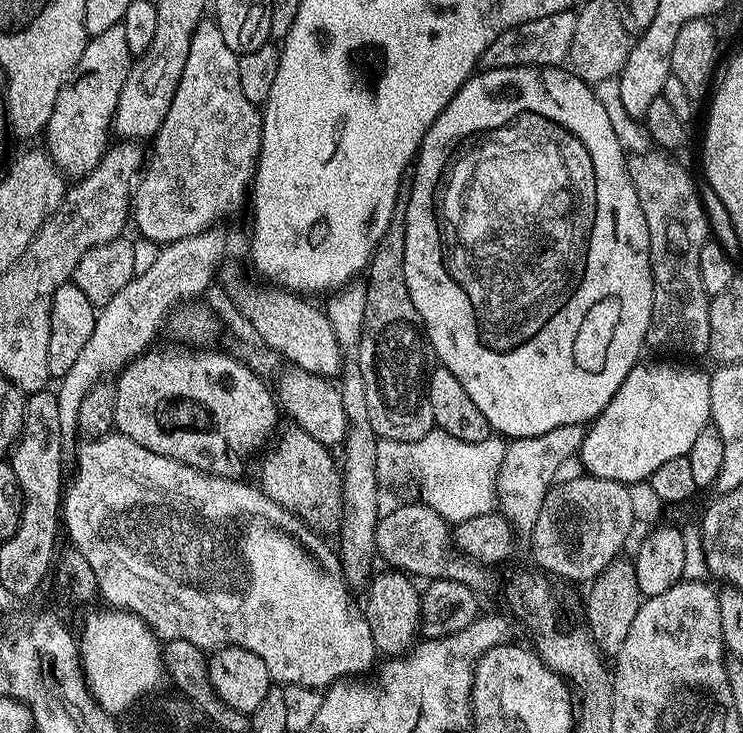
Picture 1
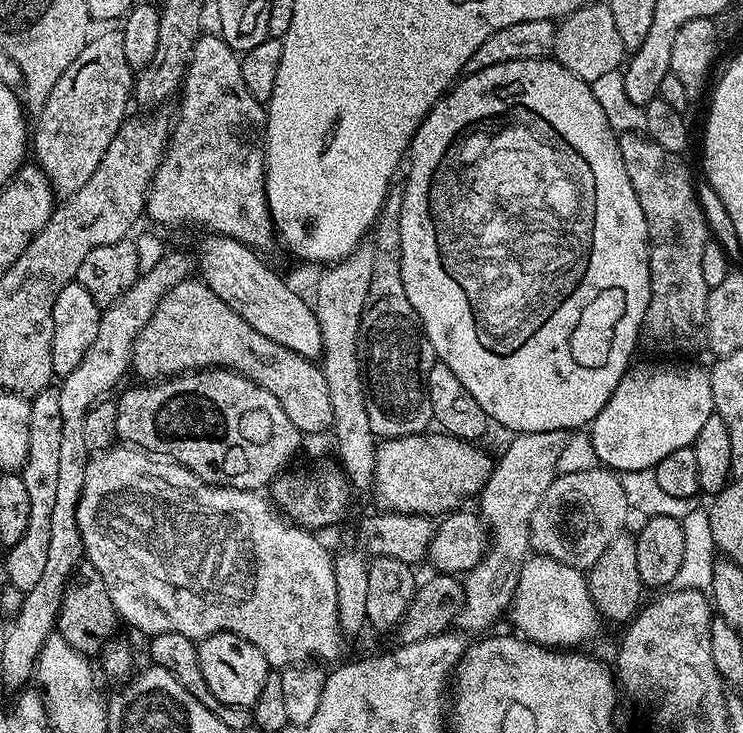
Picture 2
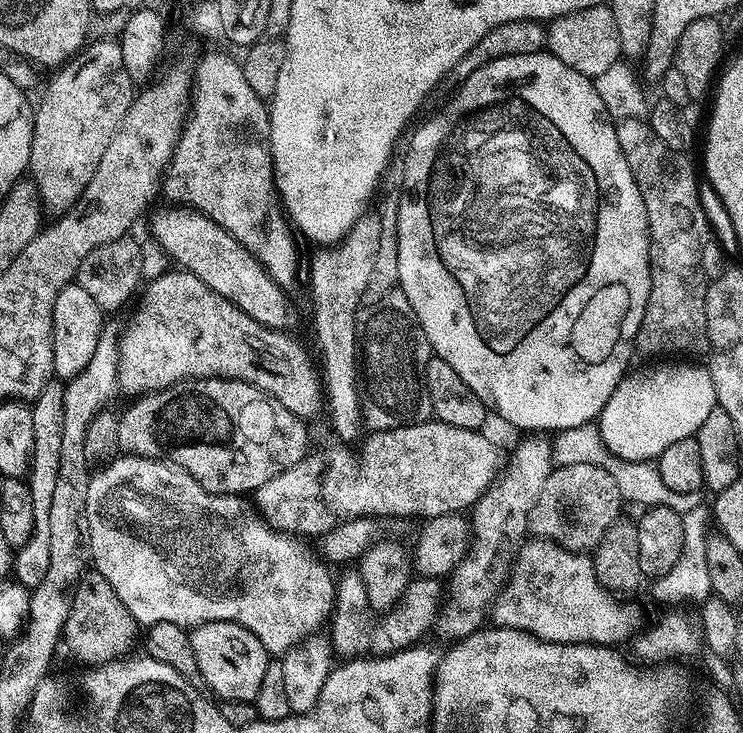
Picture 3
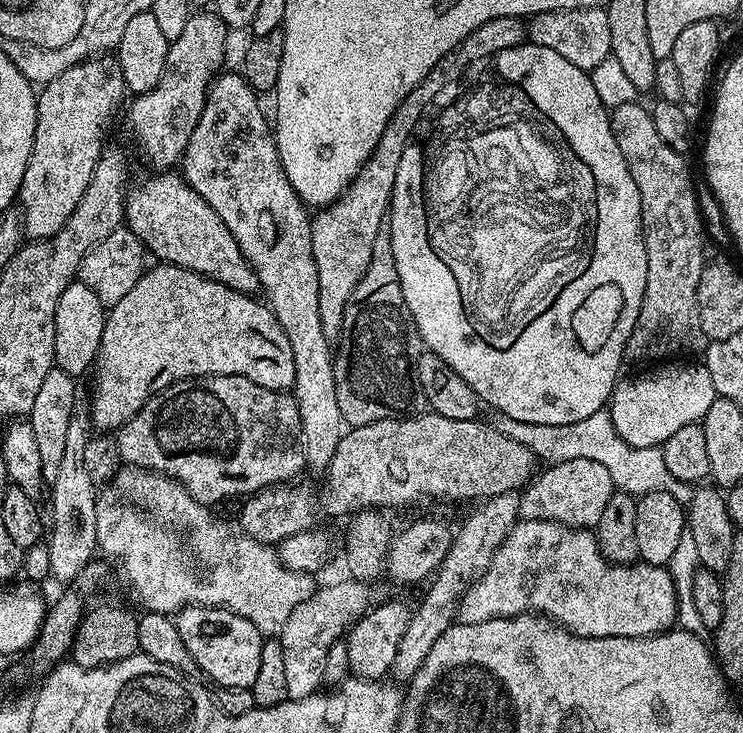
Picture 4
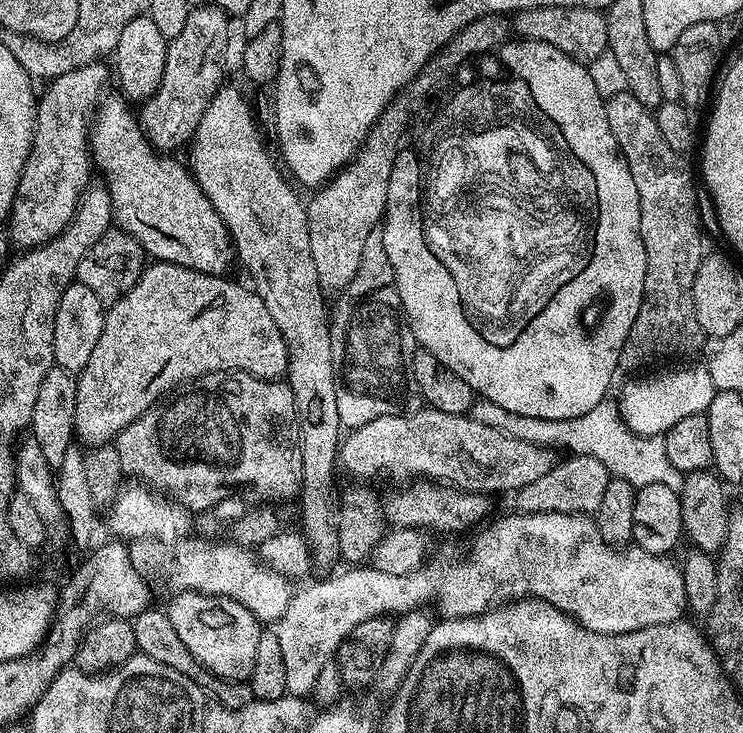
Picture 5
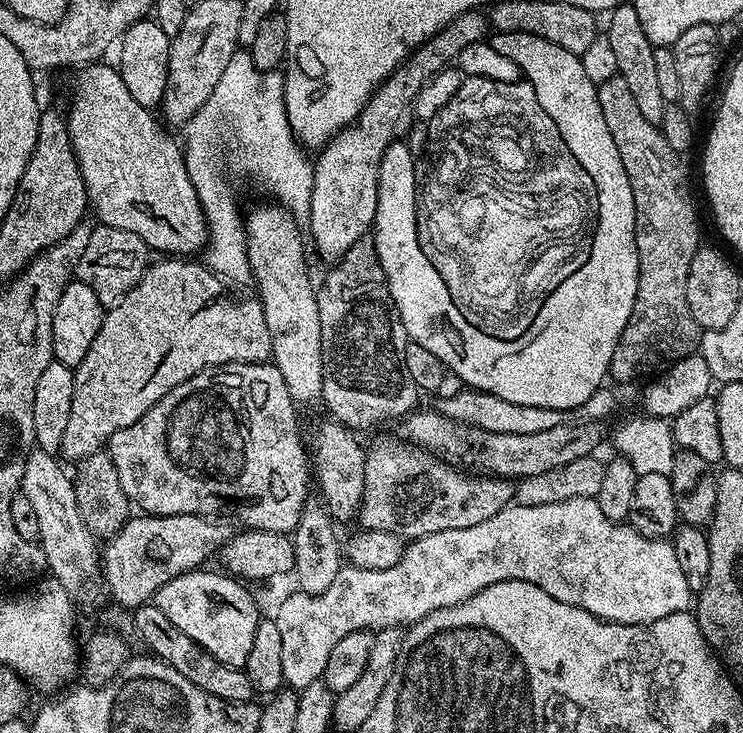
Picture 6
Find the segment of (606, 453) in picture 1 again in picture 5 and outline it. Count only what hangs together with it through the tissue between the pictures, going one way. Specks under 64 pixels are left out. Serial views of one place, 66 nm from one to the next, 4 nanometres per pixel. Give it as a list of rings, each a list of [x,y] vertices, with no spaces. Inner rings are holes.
[[[700,362],[693,368],[680,367],[684,366],[673,367],[676,368],[673,372],[660,370],[655,374],[644,374],[639,378],[629,379],[632,381],[625,386],[624,393],[618,396],[618,403],[621,417],[632,431],[641,436],[661,436],[670,431],[676,422],[681,422],[682,418],[707,413],[710,402],[718,391],[707,367]],[[656,374],[657,376],[652,376]],[[640,378],[641,380],[636,380]]]

